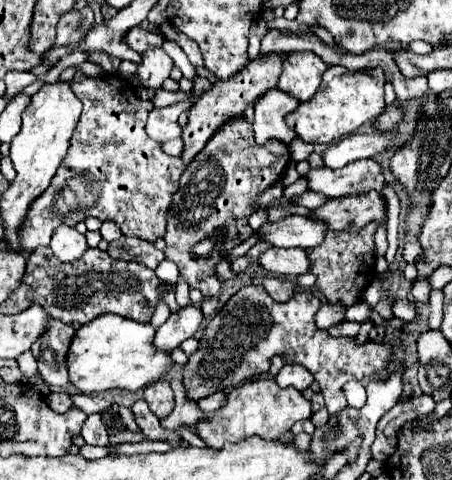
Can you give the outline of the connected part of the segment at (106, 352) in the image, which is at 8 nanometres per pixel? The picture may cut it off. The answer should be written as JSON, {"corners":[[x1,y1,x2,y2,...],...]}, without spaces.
{"corners":[[103,314,93,322,81,326,65,358,69,366,69,380,81,394,103,392,111,388,123,388,137,392,157,380,161,380,173,366,171,354,153,346,153,326,139,324,117,314]]}

